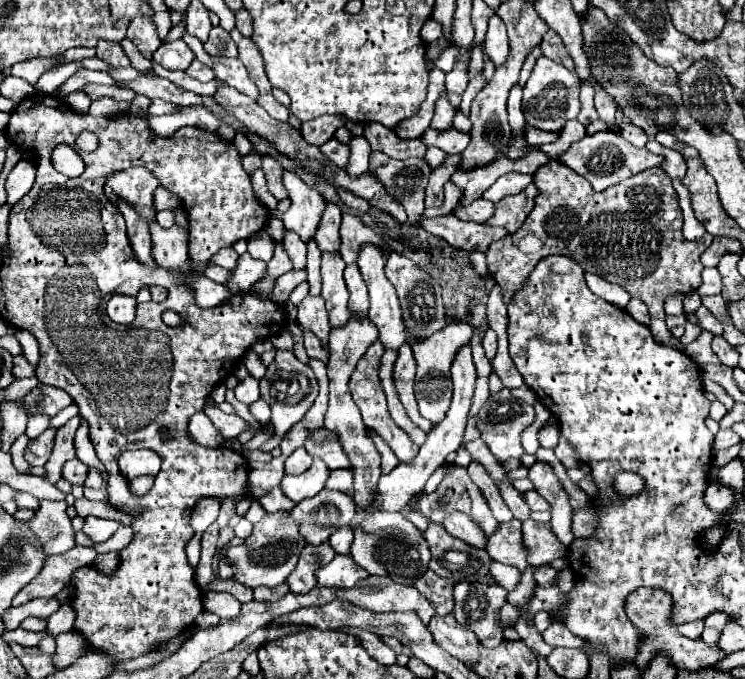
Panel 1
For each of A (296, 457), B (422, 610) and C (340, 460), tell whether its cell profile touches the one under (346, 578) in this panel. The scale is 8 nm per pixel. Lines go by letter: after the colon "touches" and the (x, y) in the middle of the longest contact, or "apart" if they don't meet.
A: apart
B: touches (355, 584)
C: apart

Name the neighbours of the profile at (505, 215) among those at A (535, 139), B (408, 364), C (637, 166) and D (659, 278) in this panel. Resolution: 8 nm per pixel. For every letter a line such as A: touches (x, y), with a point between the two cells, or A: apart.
A: apart
B: apart
C: apart
D: touches (531, 210)

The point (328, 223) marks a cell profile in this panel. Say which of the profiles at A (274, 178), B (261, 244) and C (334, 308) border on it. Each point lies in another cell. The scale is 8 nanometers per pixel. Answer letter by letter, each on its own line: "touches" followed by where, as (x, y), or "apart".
A: apart
B: apart
C: touches (330, 252)

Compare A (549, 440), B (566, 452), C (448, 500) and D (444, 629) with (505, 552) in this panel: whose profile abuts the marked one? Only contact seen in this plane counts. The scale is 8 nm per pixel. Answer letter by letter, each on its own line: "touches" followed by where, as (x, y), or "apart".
A: apart
B: apart
C: touches (494, 531)
D: apart

